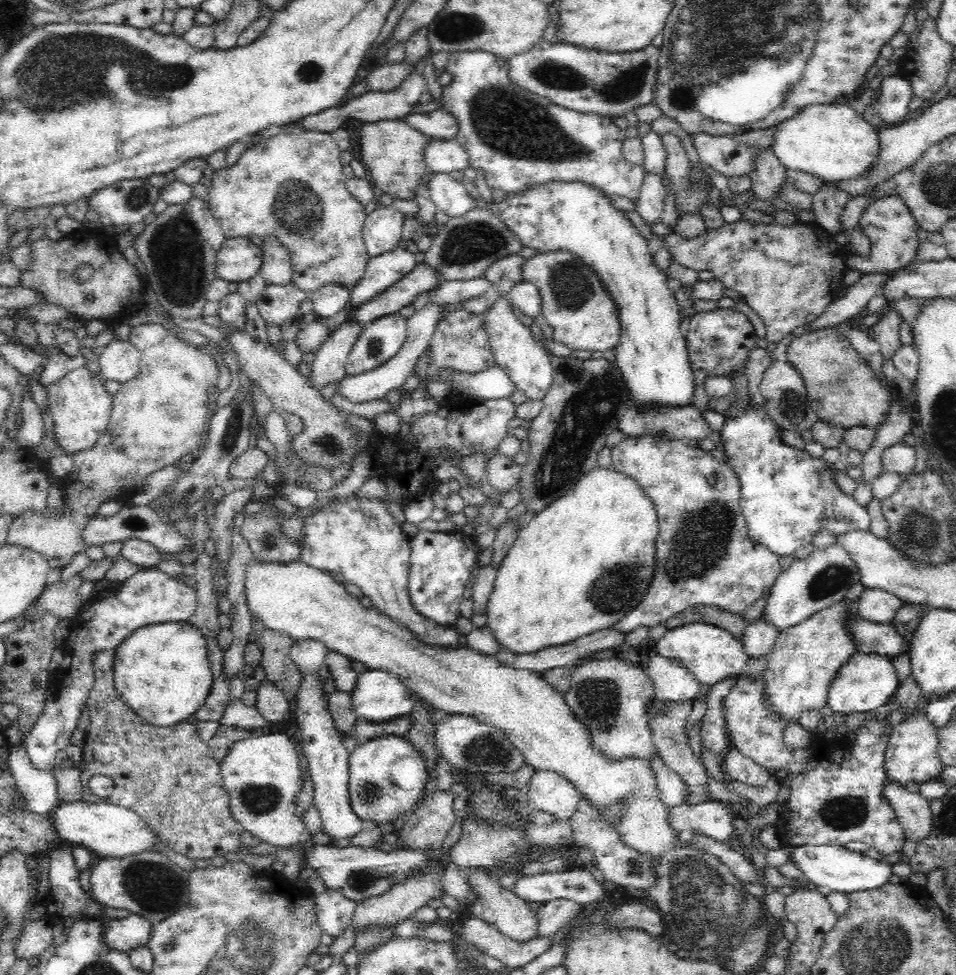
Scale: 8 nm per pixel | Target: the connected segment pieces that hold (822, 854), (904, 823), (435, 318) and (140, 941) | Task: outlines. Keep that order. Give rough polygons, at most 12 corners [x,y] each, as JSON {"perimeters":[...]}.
{"perimeters":[[[837,845],[788,846],[816,888],[850,893],[887,884],[892,865]],[[887,780],[883,795],[907,840],[928,836],[928,799]],[[428,301],[407,318],[407,338],[385,364],[340,381],[351,403],[377,400],[412,383],[412,368],[442,320]],[[130,914],[110,920],[103,943],[120,952],[144,946],[152,936],[148,919]]]}

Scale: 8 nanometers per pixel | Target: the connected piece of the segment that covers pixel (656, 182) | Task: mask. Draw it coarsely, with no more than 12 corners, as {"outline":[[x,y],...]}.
{"outline":[[644,174],[635,211],[646,224],[658,222],[667,193],[658,175]]}

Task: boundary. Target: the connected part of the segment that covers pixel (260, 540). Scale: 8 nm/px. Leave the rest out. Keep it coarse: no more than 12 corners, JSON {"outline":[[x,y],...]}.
{"outline":[[258,512],[241,526],[255,560],[301,560],[282,520]]}

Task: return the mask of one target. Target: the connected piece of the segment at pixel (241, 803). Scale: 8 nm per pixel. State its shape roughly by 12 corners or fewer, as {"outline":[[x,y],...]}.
{"outline":[[291,737],[232,742],[219,762],[232,816],[278,848],[311,838]]}

